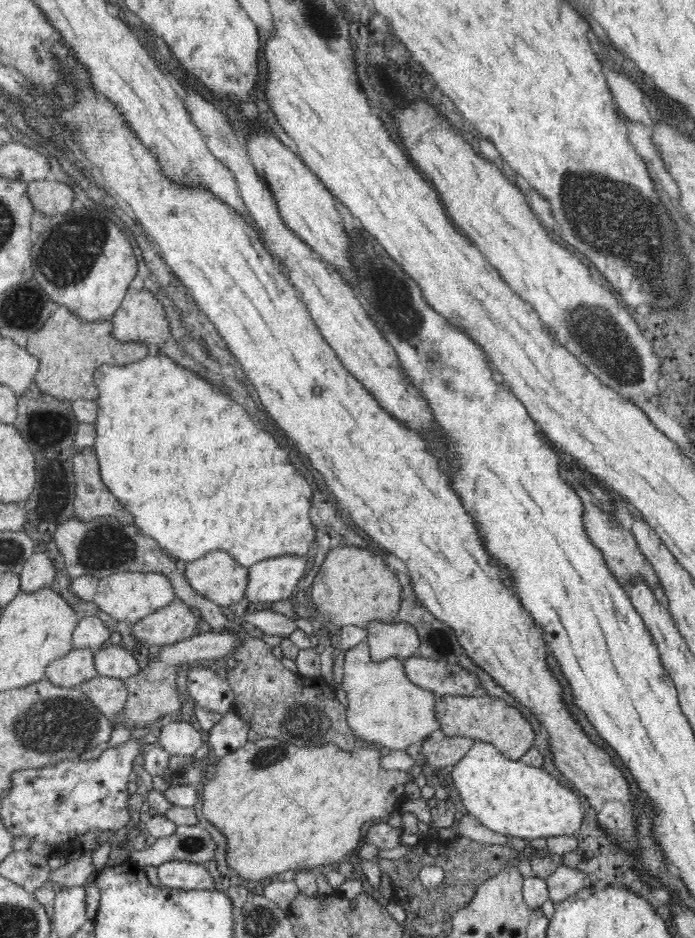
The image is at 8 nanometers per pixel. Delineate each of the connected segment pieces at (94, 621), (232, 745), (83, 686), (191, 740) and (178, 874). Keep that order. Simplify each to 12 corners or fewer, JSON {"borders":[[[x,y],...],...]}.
{"borders":[[[86,612],[72,630],[72,646],[95,651],[111,641],[108,626]],[[234,709],[209,731],[216,757],[244,747],[250,727]],[[96,676],[77,688],[109,717],[128,698],[124,680]],[[181,720],[156,735],[171,756],[192,756],[203,745],[200,732]],[[172,860],[157,868],[160,885],[212,891],[205,864]]]}

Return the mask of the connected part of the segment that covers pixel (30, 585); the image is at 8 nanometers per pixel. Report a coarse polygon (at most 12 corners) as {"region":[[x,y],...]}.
{"region":[[38,551],[18,574],[20,590],[50,587],[58,567]]}

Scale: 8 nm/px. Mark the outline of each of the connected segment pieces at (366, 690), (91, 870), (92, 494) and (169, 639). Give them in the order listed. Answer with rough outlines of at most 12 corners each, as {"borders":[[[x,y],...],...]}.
{"borders":[[[344,654],[346,721],[358,740],[406,750],[434,730],[436,695],[402,659]],[[92,851],[51,870],[57,888],[85,887],[96,874]],[[96,451],[72,458],[76,481],[70,517],[118,516],[122,504],[100,478]],[[180,597],[131,625],[150,645],[196,634],[198,617]]]}

